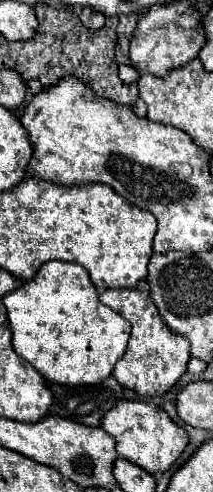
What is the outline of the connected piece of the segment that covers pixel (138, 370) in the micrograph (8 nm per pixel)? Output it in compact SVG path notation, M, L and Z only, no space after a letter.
M115 288L99 294L99 300L119 312L133 328L127 344L127 352L115 364L113 376L123 386L141 396L161 396L173 388L173 384L185 374L189 362L189 340L171 332L161 320L157 306L151 302L149 294L137 288Z

